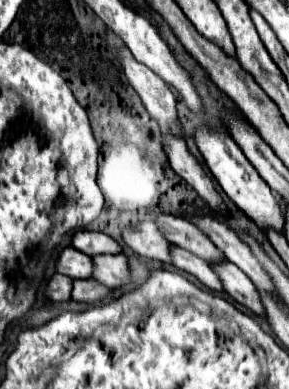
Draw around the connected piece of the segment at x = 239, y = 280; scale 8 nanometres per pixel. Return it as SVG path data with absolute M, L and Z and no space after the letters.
M222 260L222 262L218 262L218 264L210 264L210 268L212 268L214 274L220 278L224 290L226 290L236 302L240 302L242 306L250 308L254 314L264 316L262 304L260 304L260 300L258 300L258 290L256 290L256 286L252 284L252 280L250 280L238 266L234 266L234 264L228 262L228 260Z

